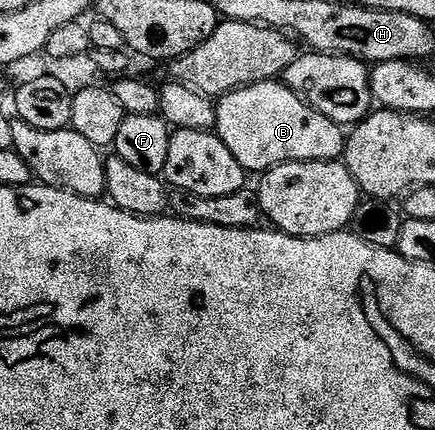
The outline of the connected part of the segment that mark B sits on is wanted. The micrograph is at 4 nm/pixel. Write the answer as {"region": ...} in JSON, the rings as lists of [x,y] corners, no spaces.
{"region":[[[281,80],[242,86],[221,95],[216,105],[217,136],[247,172],[265,172],[285,162],[332,162],[345,155],[347,135],[343,127],[328,120]]]}

